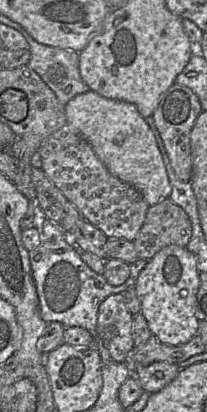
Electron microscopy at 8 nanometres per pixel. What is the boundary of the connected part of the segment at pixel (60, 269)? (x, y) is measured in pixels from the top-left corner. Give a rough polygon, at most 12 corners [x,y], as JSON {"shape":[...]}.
{"shape":[[49,219],[29,256],[41,318],[95,336],[112,286]]}

